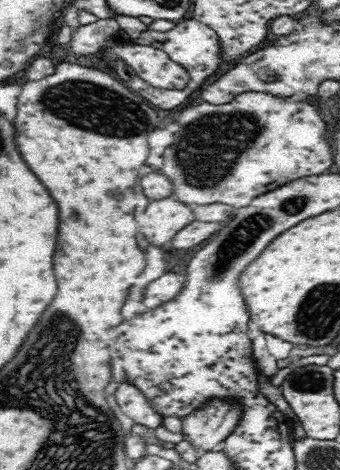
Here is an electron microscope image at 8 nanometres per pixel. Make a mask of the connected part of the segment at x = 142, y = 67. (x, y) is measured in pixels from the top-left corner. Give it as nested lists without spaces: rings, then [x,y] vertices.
[[[131,41],[126,45],[110,44],[103,60],[110,65],[116,58],[124,60],[136,76],[158,88],[178,90],[185,87],[189,79],[183,66],[170,61],[166,53],[151,46]]]

